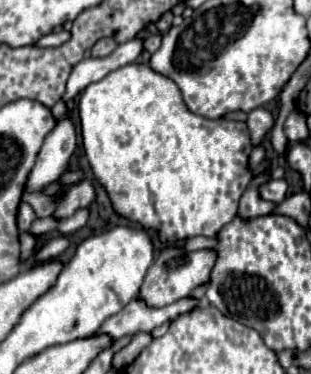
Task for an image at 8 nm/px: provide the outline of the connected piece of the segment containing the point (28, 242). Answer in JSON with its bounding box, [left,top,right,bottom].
[20,233,36,261]

